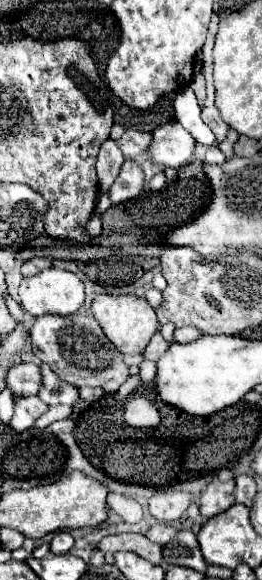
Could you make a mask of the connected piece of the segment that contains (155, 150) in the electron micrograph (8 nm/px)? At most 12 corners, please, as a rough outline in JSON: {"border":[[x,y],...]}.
{"border":[[179,122],[153,131],[147,156],[175,170],[191,158],[195,139]]}

